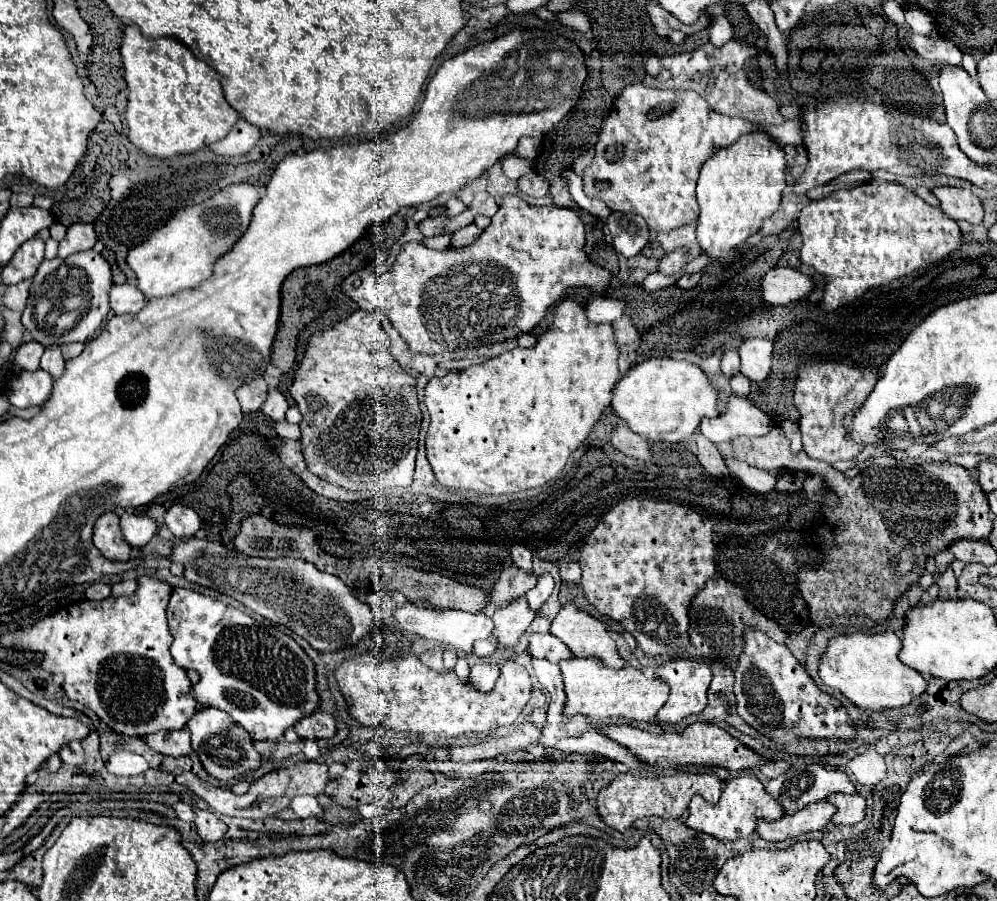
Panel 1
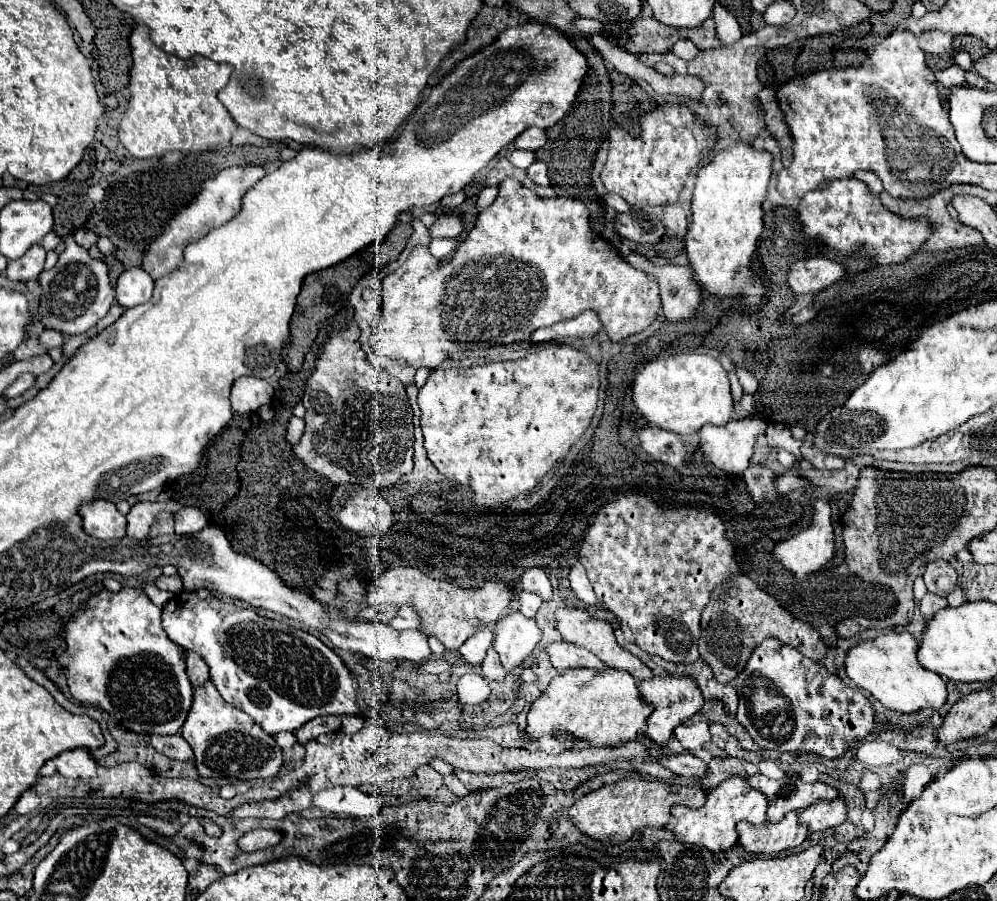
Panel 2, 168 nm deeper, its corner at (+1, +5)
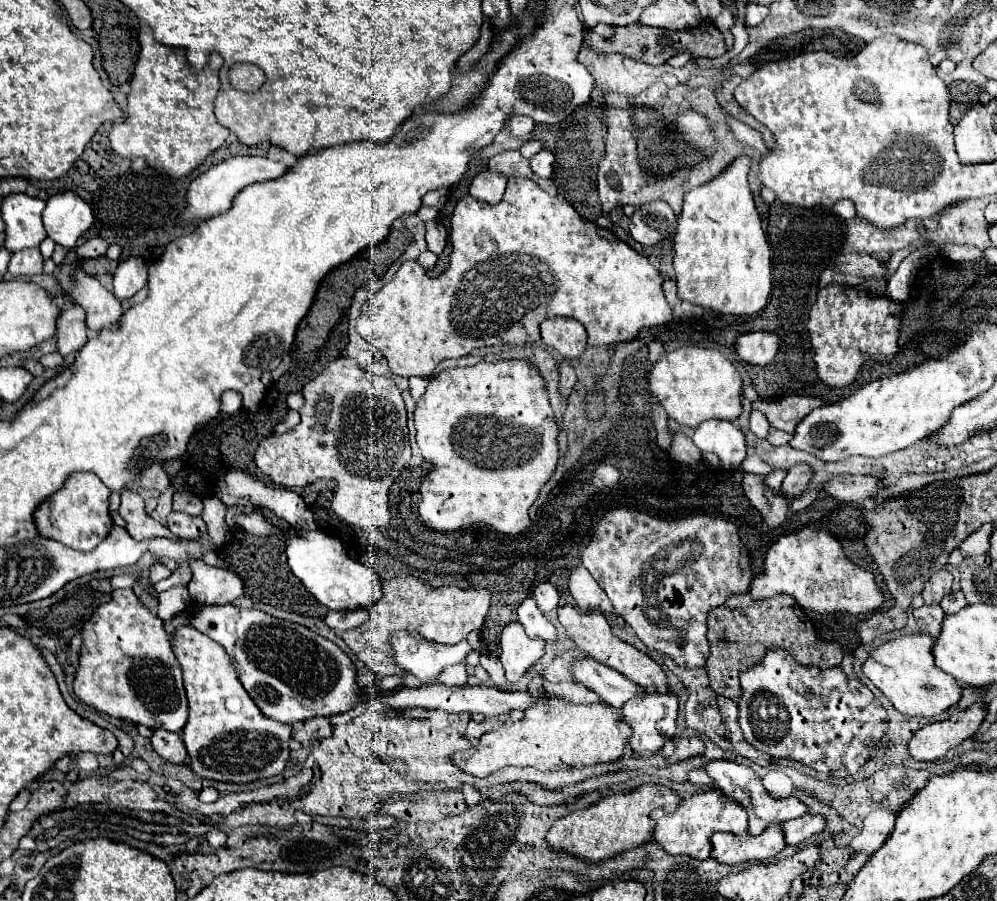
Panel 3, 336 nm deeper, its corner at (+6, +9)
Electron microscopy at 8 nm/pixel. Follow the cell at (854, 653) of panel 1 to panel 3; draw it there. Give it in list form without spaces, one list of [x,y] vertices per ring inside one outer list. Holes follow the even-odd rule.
[[[901,635],[877,647],[863,665],[863,673],[903,715],[935,717],[961,701],[961,685],[935,665],[933,645],[931,635]]]

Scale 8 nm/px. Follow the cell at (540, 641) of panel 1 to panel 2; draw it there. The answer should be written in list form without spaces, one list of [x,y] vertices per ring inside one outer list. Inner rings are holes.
[[[554,641],[554,643],[546,645],[544,651],[548,653],[552,665],[558,671],[564,671],[566,667],[594,667],[594,669],[606,667],[604,663],[600,663],[600,659],[594,653],[590,653],[578,645],[570,645],[566,641]]]

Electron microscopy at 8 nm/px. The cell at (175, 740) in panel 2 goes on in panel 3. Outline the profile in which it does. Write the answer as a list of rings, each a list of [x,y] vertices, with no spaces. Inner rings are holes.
[[[157,729],[151,737],[151,745],[169,763],[181,765],[187,759],[187,749],[185,749],[179,733],[169,733],[169,731]]]

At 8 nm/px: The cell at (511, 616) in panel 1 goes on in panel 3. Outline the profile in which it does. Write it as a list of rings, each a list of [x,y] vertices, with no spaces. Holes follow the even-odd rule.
[[[509,623],[501,633],[501,663],[509,683],[517,683],[545,653],[541,639],[529,639],[521,623]]]

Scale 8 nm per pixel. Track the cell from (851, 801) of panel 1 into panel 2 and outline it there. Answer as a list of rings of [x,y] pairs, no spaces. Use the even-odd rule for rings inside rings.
[[[836,797],[832,801],[818,801],[816,805],[810,805],[806,811],[798,813],[800,823],[808,825],[810,831],[824,831],[828,827],[842,825],[846,821],[848,807],[842,797]]]

